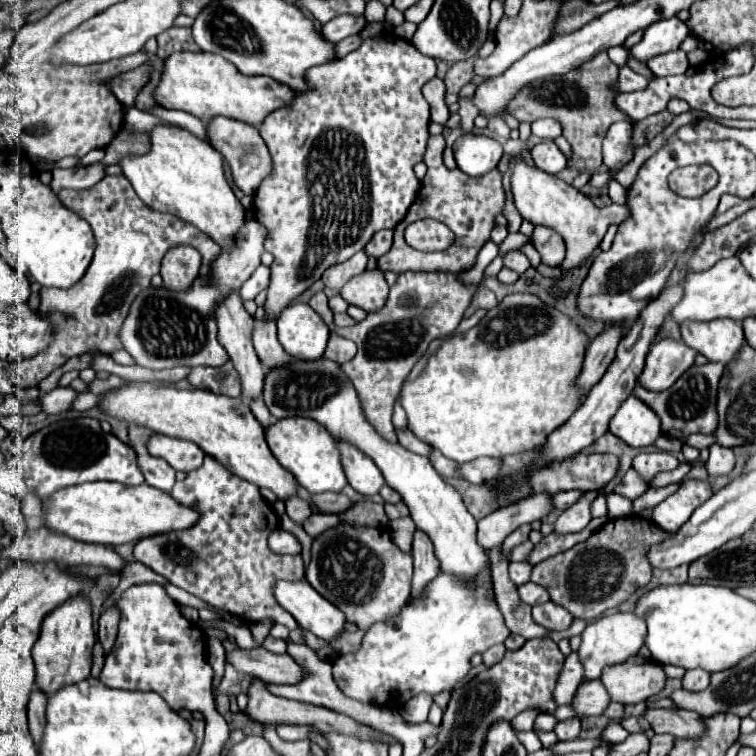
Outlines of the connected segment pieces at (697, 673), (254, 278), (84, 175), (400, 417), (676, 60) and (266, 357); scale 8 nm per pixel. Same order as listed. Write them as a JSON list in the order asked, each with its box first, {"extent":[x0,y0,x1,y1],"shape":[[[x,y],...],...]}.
[{"extent":[683,669,709,691],"shape":[[[689,669],[683,675],[683,689],[687,691],[703,691],[709,685],[709,671],[705,669]]]},{"extent":[239,265,269,301],"shape":[[[259,265],[259,267],[253,271],[253,275],[241,285],[241,289],[239,289],[241,301],[255,299],[263,289],[267,289],[267,285],[269,285],[269,267]]]},{"extent":[51,163,105,195],"shape":[[[93,163],[89,167],[73,167],[73,169],[55,169],[51,191],[57,195],[63,189],[89,189],[93,187],[105,173],[101,163]]]},{"extent":[392,396,407,429],"shape":[[[400,396],[397,398],[397,401],[395,402],[393,410],[393,416],[392,416],[392,423],[396,429],[402,429],[407,426],[407,417],[404,409],[400,404]]]},{"extent":[647,49,689,77],"shape":[[[677,49],[677,51],[669,51],[663,55],[655,55],[653,59],[647,61],[647,67],[657,75],[657,77],[665,77],[665,75],[681,75],[689,69],[689,61],[685,51]]]},{"extent":[253,321,293,367],"shape":[[[257,321],[253,329],[253,345],[263,365],[279,367],[289,363],[293,357],[285,353],[281,343],[277,341],[275,321]]]}]

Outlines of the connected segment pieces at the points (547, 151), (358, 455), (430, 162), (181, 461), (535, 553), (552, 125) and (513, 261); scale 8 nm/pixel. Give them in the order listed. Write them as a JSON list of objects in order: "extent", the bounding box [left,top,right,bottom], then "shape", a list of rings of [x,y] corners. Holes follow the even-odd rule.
[{"extent":[531,141,567,175],"shape":[[[553,141],[537,143],[531,149],[531,157],[533,157],[537,167],[541,167],[543,171],[549,171],[551,175],[565,169],[565,163],[567,163],[567,157],[563,155],[563,151]]]},{"extent":[337,441,385,495],"shape":[[[337,441],[339,443],[339,451],[341,451],[341,463],[345,469],[345,475],[349,479],[349,485],[361,493],[361,495],[375,495],[381,491],[381,487],[385,485],[385,479],[379,471],[379,467],[367,457],[363,455],[359,449]]]},{"extent":[379,135,505,273],"shape":[[[431,135],[427,141],[425,157],[423,157],[423,163],[427,165],[427,175],[421,181],[421,191],[419,191],[415,203],[409,207],[405,219],[395,227],[393,247],[383,257],[379,257],[381,271],[389,269],[393,273],[403,273],[403,271],[451,271],[451,273],[459,273],[463,269],[469,269],[475,263],[477,251],[489,239],[491,229],[495,225],[495,215],[501,213],[503,201],[505,201],[505,193],[501,187],[501,173],[497,169],[493,169],[493,171],[489,171],[489,175],[469,177],[463,171],[449,171],[443,163],[443,149],[445,149],[443,135]],[[427,217],[439,219],[455,233],[455,241],[445,251],[421,253],[405,243],[403,231],[407,229],[407,225],[417,221],[417,219],[427,219]]]},{"extent":[147,433,205,473],"shape":[[[159,433],[151,435],[151,439],[147,439],[147,451],[153,457],[165,459],[175,471],[185,471],[185,473],[201,467],[203,457],[205,457],[205,453],[193,441],[167,437],[167,435],[159,435]]]},{"extent":[525,517,607,565],"shape":[[[607,517],[591,519],[589,527],[585,527],[583,531],[579,531],[579,533],[575,533],[575,535],[573,535],[573,533],[571,533],[571,535],[557,535],[557,533],[551,533],[551,535],[543,537],[543,539],[533,547],[533,551],[527,555],[525,563],[537,565],[537,563],[541,563],[543,559],[547,559],[547,557],[551,557],[551,555],[557,555],[557,553],[563,553],[563,551],[571,549],[573,545],[585,541],[591,533],[595,533],[603,523],[607,523]]]},{"extent":[531,119,561,139],"shape":[[[537,119],[533,121],[531,131],[541,139],[555,139],[561,135],[561,123],[557,123],[555,119]]]},{"extent":[503,251,531,275],"shape":[[[509,251],[509,253],[505,255],[505,259],[503,259],[503,267],[513,269],[513,271],[517,271],[519,275],[523,275],[523,273],[531,267],[531,263],[529,263],[529,259],[527,259],[523,253],[519,253],[519,251]]]}]

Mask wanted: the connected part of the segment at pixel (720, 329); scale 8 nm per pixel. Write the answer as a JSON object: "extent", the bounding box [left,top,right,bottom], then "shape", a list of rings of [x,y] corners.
{"extent":[681,319,745,363],"shape":[[[717,319],[709,323],[685,321],[681,323],[681,339],[697,353],[713,363],[731,363],[745,343],[743,327],[733,319]]]}

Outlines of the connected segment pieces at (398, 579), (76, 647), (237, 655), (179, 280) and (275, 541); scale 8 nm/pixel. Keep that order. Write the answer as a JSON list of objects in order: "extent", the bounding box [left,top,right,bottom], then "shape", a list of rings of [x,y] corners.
[{"extent":[307,523,411,631],"shape":[[[339,523],[313,539],[307,581],[317,593],[339,607],[347,621],[363,631],[375,621],[391,619],[401,611],[411,597],[411,577],[411,555],[399,551],[399,547],[391,543],[391,535],[385,527],[353,527],[349,523]]]},{"extent":[33,593,95,695],"shape":[[[79,593],[67,599],[59,609],[53,609],[41,623],[41,635],[33,647],[35,661],[35,683],[47,695],[55,693],[59,687],[79,683],[91,673],[91,651],[95,645],[95,631],[91,619],[91,603],[87,595]]]},{"extent":[227,647,303,683],"shape":[[[263,647],[227,651],[227,663],[239,673],[247,673],[265,683],[297,683],[303,677],[301,667],[287,655],[271,653]]]},{"extent":[161,245,201,291],"shape":[[[189,245],[171,247],[161,261],[163,285],[171,291],[185,291],[199,275],[201,253]]]},{"extent":[269,529,301,555],"shape":[[[273,529],[269,535],[269,547],[273,553],[289,553],[297,555],[301,553],[301,543],[287,531],[283,529]]]}]

